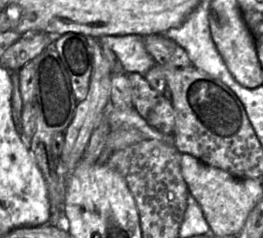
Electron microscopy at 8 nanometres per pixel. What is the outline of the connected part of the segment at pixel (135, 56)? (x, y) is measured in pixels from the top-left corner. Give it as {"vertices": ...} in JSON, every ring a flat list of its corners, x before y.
{"vertices":[[139,35,111,36,98,38,101,45,107,45,117,56,125,73,139,73,144,76,155,65,154,59,145,49,144,37]]}

